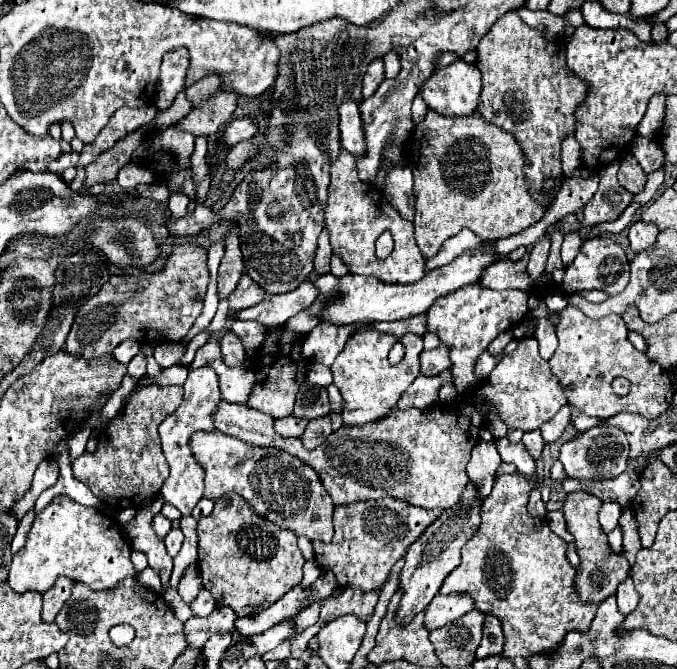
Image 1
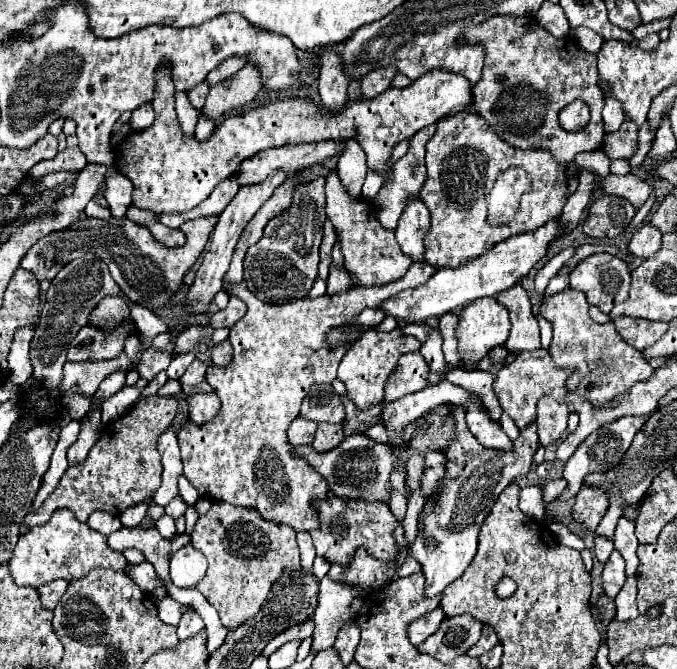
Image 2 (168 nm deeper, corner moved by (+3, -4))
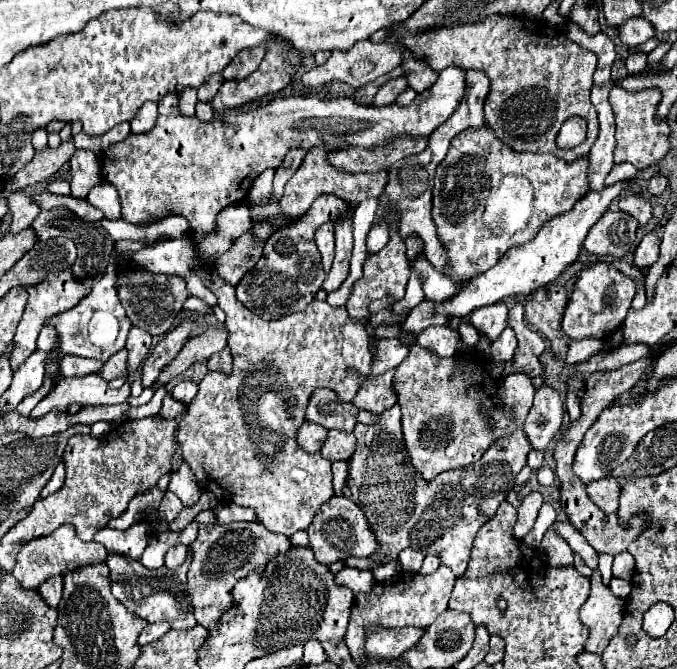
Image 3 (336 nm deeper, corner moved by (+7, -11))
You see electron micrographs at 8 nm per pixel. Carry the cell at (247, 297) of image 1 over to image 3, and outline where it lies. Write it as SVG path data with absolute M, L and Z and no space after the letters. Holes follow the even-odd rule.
M210 327L202 335L196 335L196 337L188 339L188 343L176 355L176 359L172 363L168 363L168 367L164 367L164 371L158 375L152 389L164 387L168 381L182 375L190 365L194 365L198 361L204 361L210 355L222 351L226 347L226 341L228 341L228 335L222 327Z

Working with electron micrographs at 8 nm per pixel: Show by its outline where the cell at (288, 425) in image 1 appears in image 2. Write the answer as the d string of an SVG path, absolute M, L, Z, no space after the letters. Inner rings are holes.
M296 418L290 426L288 426L288 430L286 430L286 436L288 436L288 442L292 444L292 446L306 446L306 444L310 444L312 442L312 438L314 438L314 432L316 432L316 422L312 422L312 420L304 420L304 418Z

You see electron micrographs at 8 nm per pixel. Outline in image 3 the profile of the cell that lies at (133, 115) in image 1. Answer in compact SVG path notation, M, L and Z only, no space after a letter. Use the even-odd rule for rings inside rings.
M16 191L8 197L8 207L12 211L12 223L10 223L10 233L20 233L26 227L32 225L32 221L36 219L36 215L40 213L40 209L30 201L28 193Z

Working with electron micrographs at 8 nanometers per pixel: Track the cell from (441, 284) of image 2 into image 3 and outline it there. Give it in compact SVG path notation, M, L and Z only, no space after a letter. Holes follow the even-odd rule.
M620 181L612 187L604 187L602 191L590 191L588 195L584 195L584 199L580 199L580 203L576 203L576 207L572 211L566 211L564 215L556 215L548 223L544 223L530 243L512 247L500 259L500 263L496 263L496 267L488 269L484 275L474 277L472 283L466 289L460 289L460 293L456 297L452 297L450 301L436 305L436 311L442 315L452 315L452 317L466 317L478 307L494 305L512 295L522 297L538 287L552 283L572 263L578 261L582 241L586 239L590 227L608 211L612 201L618 199L622 195L622 191L628 189L628 185L630 185L628 181Z

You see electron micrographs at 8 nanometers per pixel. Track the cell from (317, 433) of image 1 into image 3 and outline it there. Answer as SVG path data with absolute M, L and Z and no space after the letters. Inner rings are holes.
M338 429L328 431L328 439L326 439L324 447L320 449L320 453L326 459L330 459L330 461L338 461L338 459L348 461L354 451L356 451L356 437L354 437L354 433L338 431Z

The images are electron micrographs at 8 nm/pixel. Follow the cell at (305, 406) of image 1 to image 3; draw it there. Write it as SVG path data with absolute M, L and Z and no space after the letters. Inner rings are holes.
M318 389L308 405L306 419L312 423L320 423L326 429L342 429L352 431L358 423L358 409L352 403L344 403L336 397L336 393L328 389Z

